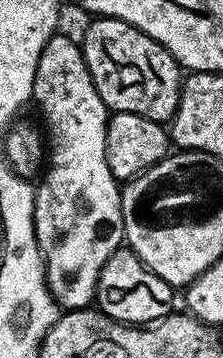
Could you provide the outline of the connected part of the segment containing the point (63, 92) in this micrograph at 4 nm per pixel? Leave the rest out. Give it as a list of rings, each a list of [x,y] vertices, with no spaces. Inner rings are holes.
[[[63,33],[50,37],[46,49],[42,49],[42,57],[38,57],[32,99],[44,114],[43,126],[50,144],[46,170],[39,180],[41,183],[36,187],[36,208],[32,218],[36,240],[44,255],[48,292],[61,308],[76,311],[79,307],[89,306],[95,300],[100,270],[115,251],[121,250],[125,242],[124,214],[120,204],[122,187],[110,173],[110,165],[106,165],[106,129],[110,110],[98,95],[98,89],[88,72],[81,44],[76,39],[72,40]]]

